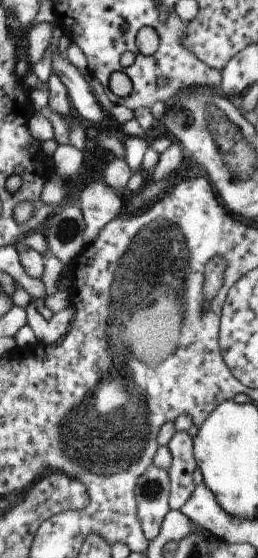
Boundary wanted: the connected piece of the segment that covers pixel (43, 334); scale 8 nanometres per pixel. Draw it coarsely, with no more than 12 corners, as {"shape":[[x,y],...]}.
{"shape":[[38,303],[28,309],[30,327],[44,345],[58,345],[70,331],[74,307],[44,321]]}

